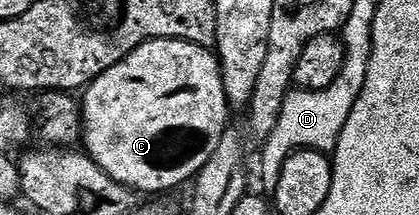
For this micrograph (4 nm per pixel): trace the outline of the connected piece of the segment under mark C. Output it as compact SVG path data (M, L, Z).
M153 39L150 43L136 47L132 53L126 55L123 61L119 61L114 67L107 69L107 73L103 73L84 88L84 95L85 99L82 98L80 104L85 154L90 155L95 161L95 165L99 165L99 169L103 169L103 173L107 173L107 177L119 181L124 187L133 188L137 193L142 193L141 191L169 191L172 187L179 186L180 183L187 182L186 184L188 184L203 169L203 165L207 165L207 161L211 161L211 153L215 153L219 141L230 126L231 108L229 99L223 93L221 65L217 62L216 54L208 47L200 47L182 39Z

